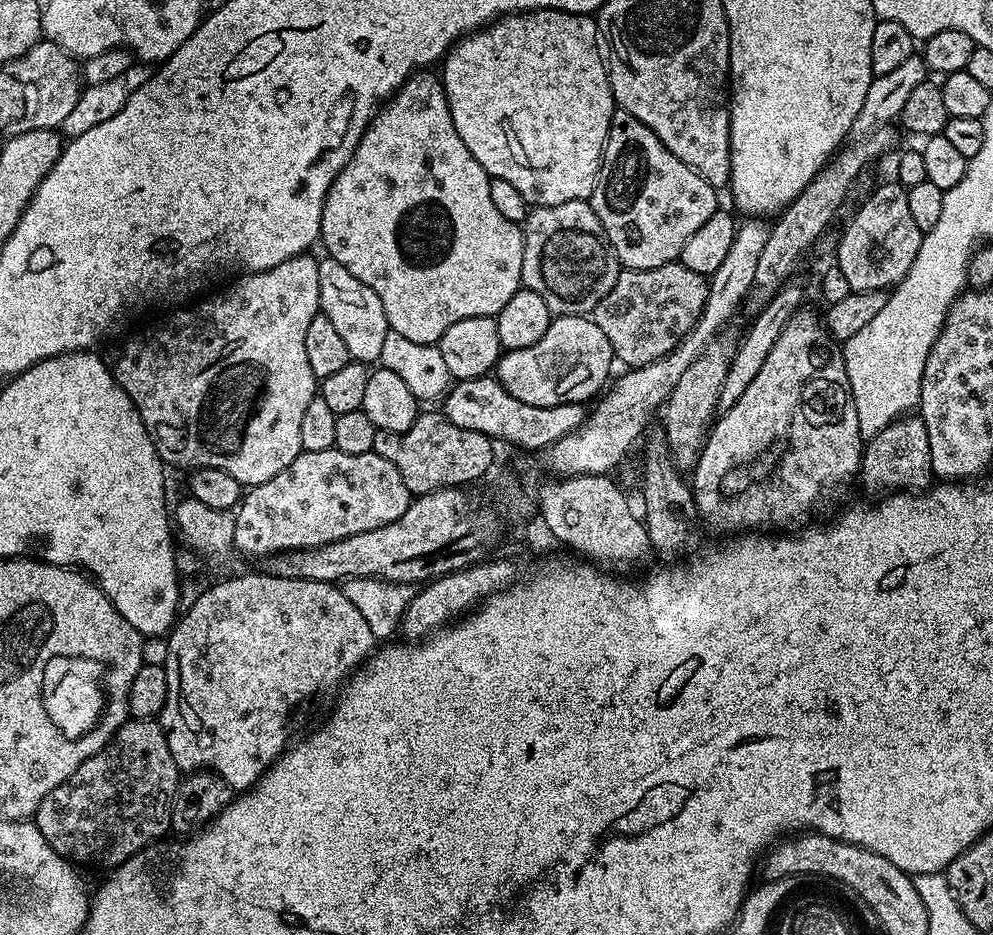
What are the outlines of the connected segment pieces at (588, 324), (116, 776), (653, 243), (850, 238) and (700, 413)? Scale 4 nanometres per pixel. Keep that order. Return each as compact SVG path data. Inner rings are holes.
M556 316L534 346L505 351L496 363L494 375L514 398L529 406L584 404L609 383L612 364L612 347L595 320L588 316Z
M129 718L125 720L123 726L112 735L106 747L98 750L98 754L94 754L90 758L86 758L86 762L82 762L82 766L78 766L78 770L74 770L74 774L70 774L70 778L64 784L60 784L54 790L50 790L50 794L46 794L46 798L38 806L34 823L36 828L46 838L51 848L60 856L66 857L74 864L82 862L88 866L110 866L117 867L127 861L133 854L138 853L148 844L155 843L167 835L172 826L172 803L176 797L176 785L182 779L181 769L177 768L174 758L170 754L170 746L166 742L166 734L164 729L160 727L155 719L137 720Z
M617 110L610 118L610 130L604 143L604 159L600 161L600 173L590 197L594 214L602 222L604 232L616 259L625 269L653 268L679 261L682 246L686 246L686 238L699 230L710 214L718 211L716 204L717 189L710 186L686 162L674 158L658 137L649 130L634 114Z
M899 182L880 184L868 201L852 216L844 228L840 244L835 245L835 263L846 274L854 292L878 292L891 289L914 266L922 234L910 215L908 189Z
M717 338L709 342L702 350L702 354L698 354L698 358L694 358L694 362L690 362L690 366L683 372L682 378L678 380L678 386L674 386L670 390L667 400L662 405L662 413L664 412L662 427L668 439L668 455L677 469L695 469L696 463L700 458L700 451L704 449L710 425L714 420L712 412L717 411L716 403L720 397L722 382L726 382L726 374L732 365L732 356L736 353L736 345L737 341L735 339L723 340L723 338Z

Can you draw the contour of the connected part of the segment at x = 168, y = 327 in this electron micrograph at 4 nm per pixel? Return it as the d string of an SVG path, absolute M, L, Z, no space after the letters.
M312 254L295 256L278 266L274 266L265 272L248 272L241 280L236 280L225 292L220 292L217 296L212 296L209 300L201 299L197 308L192 308L189 312L180 312L177 316L172 316L161 328L152 328L149 332L140 332L137 336L132 336L124 344L124 349L120 352L120 357L114 363L114 375L116 383L126 390L130 402L138 410L146 430L152 435L152 441L156 447L156 452L165 465L176 468L217 468L226 470L230 478L234 478L242 486L251 486L270 482L274 474L286 470L294 458L298 458L302 451L302 417L310 402L318 395L318 381L314 370L310 370L310 362L306 359L306 330L310 327L310 322L314 322L316 316L321 315L320 295L318 294L318 266L320 260L312 257Z

